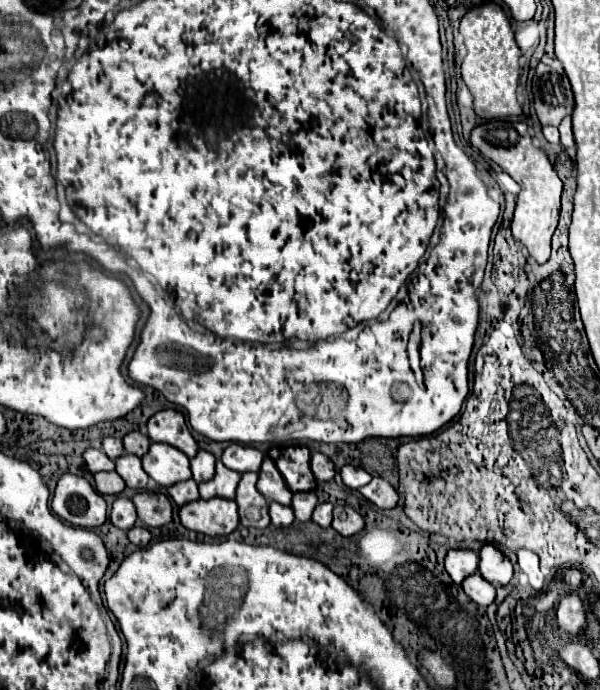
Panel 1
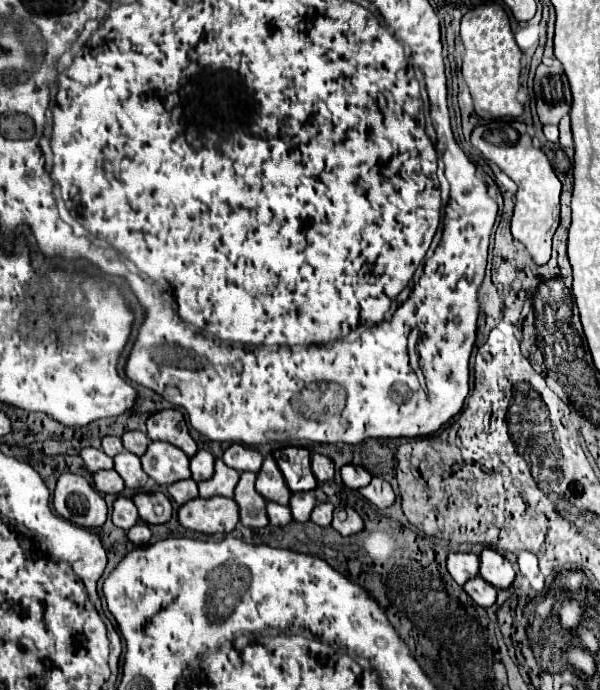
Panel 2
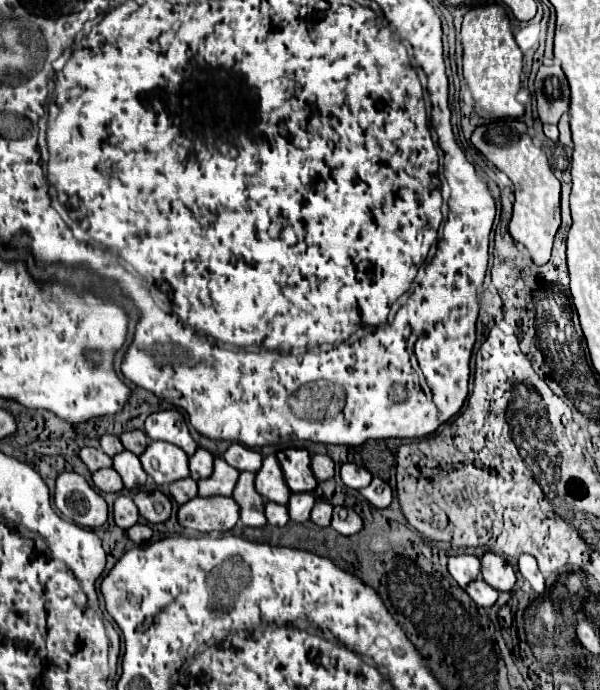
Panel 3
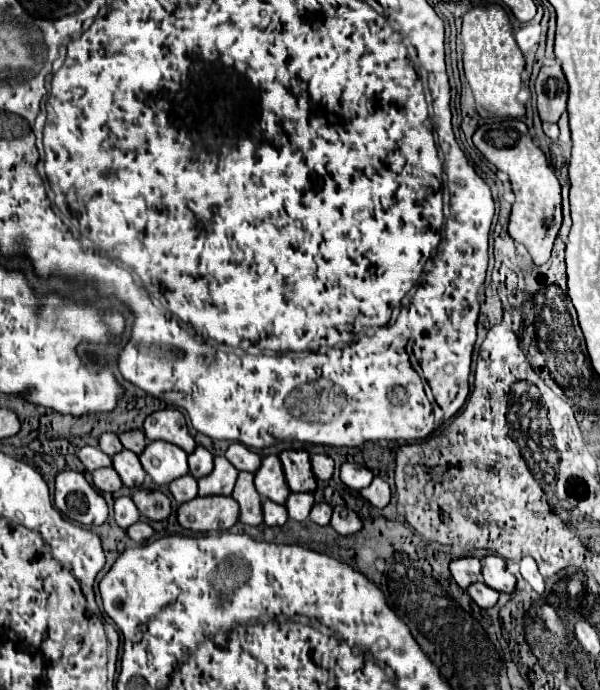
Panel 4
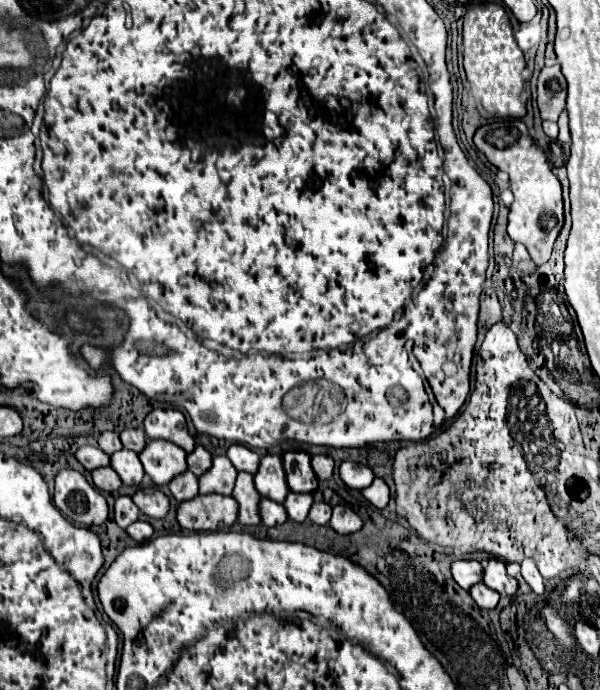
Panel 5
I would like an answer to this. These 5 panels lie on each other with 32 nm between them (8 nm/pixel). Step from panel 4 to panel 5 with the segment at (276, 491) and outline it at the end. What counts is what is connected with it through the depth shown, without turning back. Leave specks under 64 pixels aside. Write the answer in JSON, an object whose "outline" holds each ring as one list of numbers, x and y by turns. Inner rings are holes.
{"outline":[[266,454,260,460,258,472,254,474,254,484,262,498,270,498,270,500,282,504,282,500,290,492,290,488,286,484,286,476,284,476,282,458,276,454]]}

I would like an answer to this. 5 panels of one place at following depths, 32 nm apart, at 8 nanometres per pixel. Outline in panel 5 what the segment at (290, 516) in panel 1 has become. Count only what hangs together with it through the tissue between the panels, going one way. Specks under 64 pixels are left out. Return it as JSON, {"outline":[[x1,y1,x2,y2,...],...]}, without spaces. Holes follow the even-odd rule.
{"outline":[[268,498,260,500,258,512,260,512,260,520,264,526,278,526,278,524,284,524,288,520,284,506,274,502,274,500,268,500]]}

